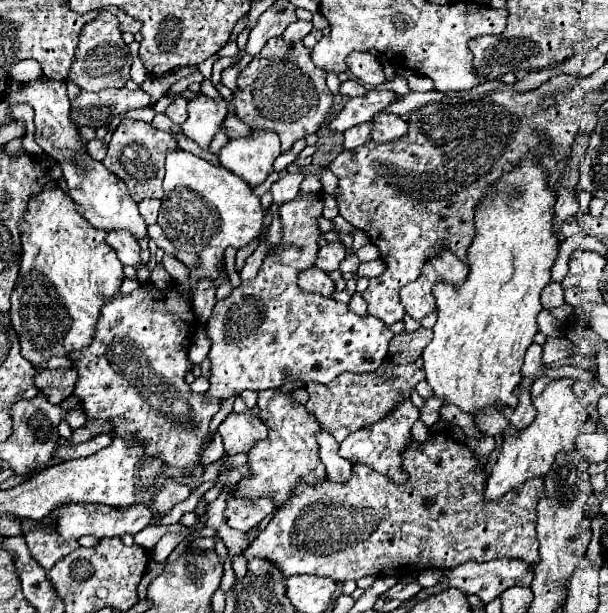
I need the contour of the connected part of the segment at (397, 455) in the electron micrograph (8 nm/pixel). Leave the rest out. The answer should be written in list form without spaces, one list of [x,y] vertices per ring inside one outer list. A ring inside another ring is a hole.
[[[404,400],[400,404],[398,410],[394,410],[384,422],[378,422],[378,424],[372,424],[372,426],[366,426],[364,430],[358,430],[354,434],[350,434],[342,444],[340,444],[340,456],[350,460],[352,464],[356,462],[362,462],[362,464],[368,464],[370,468],[374,468],[376,472],[388,476],[392,482],[400,482],[404,484],[408,480],[408,474],[404,472],[404,466],[402,466],[402,452],[408,448],[410,444],[410,430],[414,426],[414,422],[420,418],[420,410],[410,402],[410,400]]]

